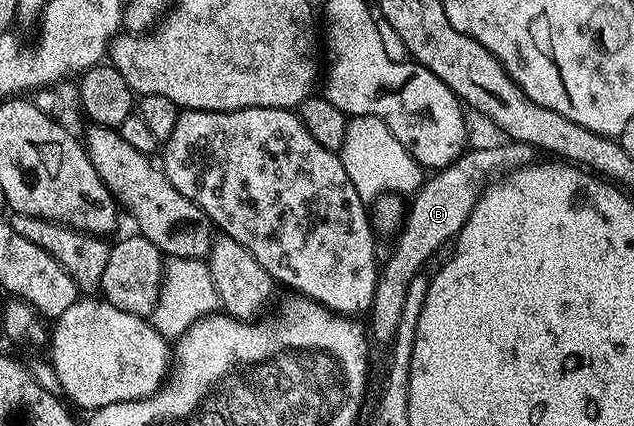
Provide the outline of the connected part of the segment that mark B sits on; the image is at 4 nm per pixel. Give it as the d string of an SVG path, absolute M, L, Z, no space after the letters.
M507 140L505 144L486 145L483 149L472 150L471 148L463 152L462 156L451 165L431 172L423 180L417 193L413 194L411 201L414 202L411 205L409 203L405 210L402 227L396 237L398 246L391 251L387 261L385 258L381 266L374 292L374 302L370 305L368 331L377 344L379 341L380 344L389 346L393 342L396 327L400 327L400 315L404 311L404 295L408 295L408 287L412 279L425 270L422 268L425 267L426 260L445 241L450 243L457 238L464 223L468 223L468 215L472 215L472 207L482 196L488 182L507 171L529 165L535 160L534 147L511 140Z

